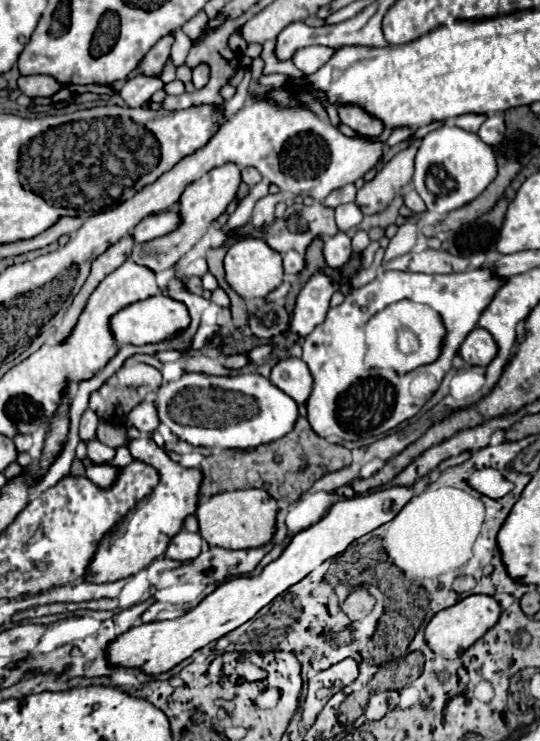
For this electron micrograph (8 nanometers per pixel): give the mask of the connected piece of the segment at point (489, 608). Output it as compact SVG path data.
M470 595L456 605L436 613L426 625L426 643L430 649L446 659L460 657L468 647L472 647L488 629L492 629L500 619L500 605L488 595Z

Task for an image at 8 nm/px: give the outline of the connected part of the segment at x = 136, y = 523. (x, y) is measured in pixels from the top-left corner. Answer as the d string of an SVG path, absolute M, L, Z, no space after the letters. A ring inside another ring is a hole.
M146 433L146 437L134 439L128 443L128 449L134 459L150 463L160 473L160 483L154 491L139 501L133 509L121 520L118 533L112 537L102 539L88 571L86 579L92 583L108 583L118 581L130 575L136 575L144 567L148 567L154 559L164 555L170 539L182 531L184 521L188 515L194 515L200 503L200 485L202 485L202 471L188 469L180 463L172 461L164 449L160 449L154 439Z

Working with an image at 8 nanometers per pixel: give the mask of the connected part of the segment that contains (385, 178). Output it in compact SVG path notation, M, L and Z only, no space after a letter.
M416 145L402 149L376 173L372 181L364 183L364 187L356 195L356 205L364 215L384 211L392 203L394 195L412 181L416 151Z

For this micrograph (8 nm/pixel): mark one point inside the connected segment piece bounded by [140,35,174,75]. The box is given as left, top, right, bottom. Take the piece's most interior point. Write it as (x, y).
(154, 61)

